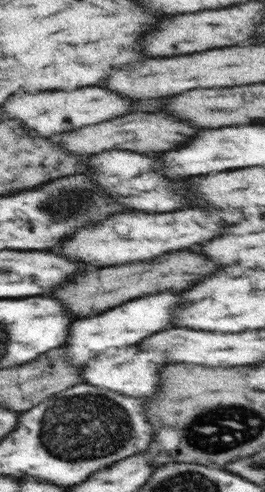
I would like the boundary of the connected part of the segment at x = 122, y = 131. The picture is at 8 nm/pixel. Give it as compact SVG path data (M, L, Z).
M135 112L135 114L127 114L115 120L107 120L95 126L85 126L85 128L77 128L71 132L65 132L65 136L61 136L59 144L73 152L73 154L99 154L103 150L131 150L131 152L165 152L169 148L175 148L177 144L185 144L185 140L189 140L189 136L195 136L201 128L193 128L191 124L181 124L181 120L167 116L163 112L157 114L143 114L143 112Z

